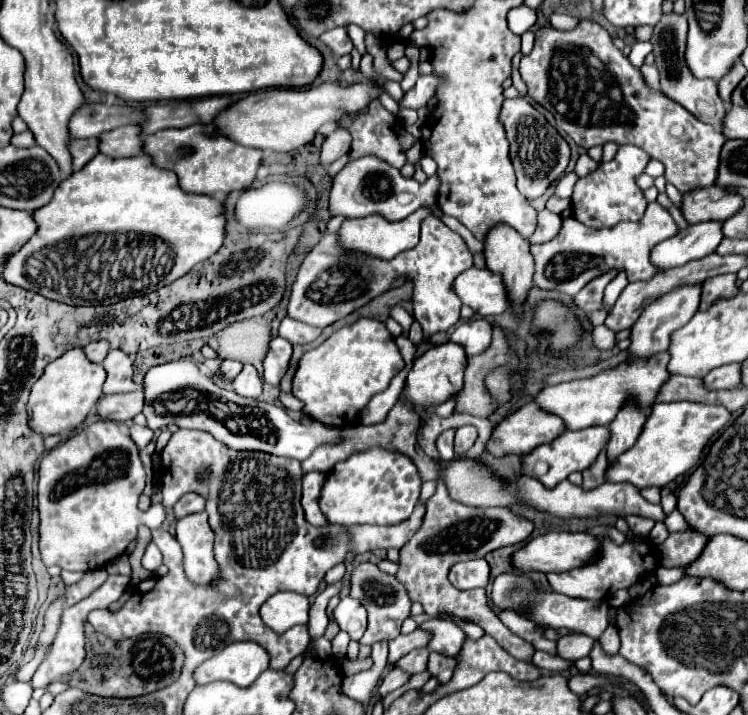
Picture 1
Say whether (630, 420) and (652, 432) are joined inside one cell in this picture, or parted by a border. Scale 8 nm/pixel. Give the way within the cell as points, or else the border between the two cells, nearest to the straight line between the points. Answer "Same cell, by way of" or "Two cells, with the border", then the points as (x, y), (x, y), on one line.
Two cells, with the border (609, 463), (614, 461), (622, 452), (632, 448), (636, 443), (644, 427), (648, 412)

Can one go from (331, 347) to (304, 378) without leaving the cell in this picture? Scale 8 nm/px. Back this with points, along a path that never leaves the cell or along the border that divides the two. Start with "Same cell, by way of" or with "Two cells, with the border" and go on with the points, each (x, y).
Same cell, by way of (323, 363)

